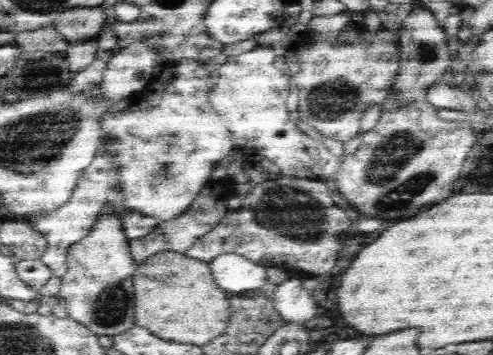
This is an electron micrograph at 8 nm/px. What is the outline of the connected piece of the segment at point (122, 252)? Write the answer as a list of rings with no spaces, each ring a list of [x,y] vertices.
[[[105,205],[89,235],[69,247],[66,272],[56,297],[63,298],[69,318],[95,335],[111,337],[135,324],[133,275],[137,262],[130,253],[130,240],[123,230],[123,217],[115,207]]]

